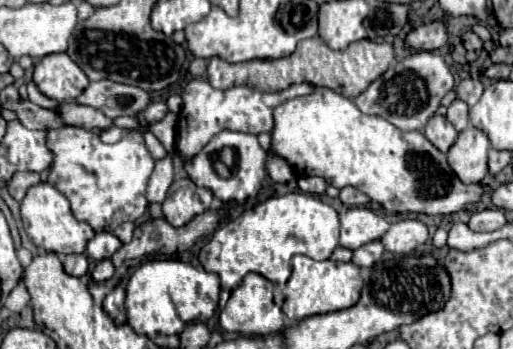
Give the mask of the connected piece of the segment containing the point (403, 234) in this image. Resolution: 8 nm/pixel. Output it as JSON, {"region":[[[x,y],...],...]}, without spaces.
{"region":[[[402,219],[382,237],[382,245],[392,253],[410,253],[428,239],[428,227],[418,219]]]}

